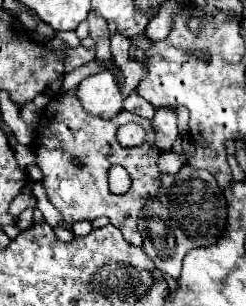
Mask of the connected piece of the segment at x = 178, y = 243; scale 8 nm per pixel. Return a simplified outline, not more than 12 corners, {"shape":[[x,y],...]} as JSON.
{"shape":[[209,171],[161,177],[139,221],[143,251],[179,277],[217,243],[227,201]]}

